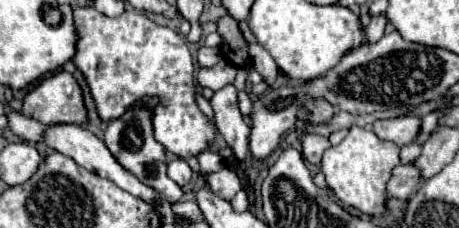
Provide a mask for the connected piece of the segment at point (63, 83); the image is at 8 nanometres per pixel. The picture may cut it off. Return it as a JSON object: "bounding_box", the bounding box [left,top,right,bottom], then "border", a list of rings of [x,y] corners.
{"bounding_box":[24,70,88,126],"border":[[[62,70],[46,80],[42,80],[24,98],[24,116],[30,116],[44,126],[54,124],[86,124],[88,112],[84,104],[84,94],[74,74]]]}

